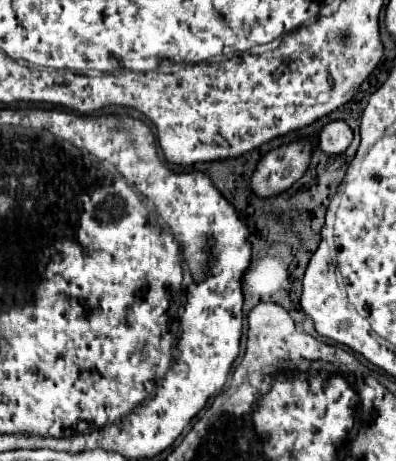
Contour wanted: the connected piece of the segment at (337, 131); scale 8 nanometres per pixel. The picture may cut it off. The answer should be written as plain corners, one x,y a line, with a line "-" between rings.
343,119
329,121
319,135
319,149
327,151
329,155
339,155
343,153
349,143
353,141
353,131

